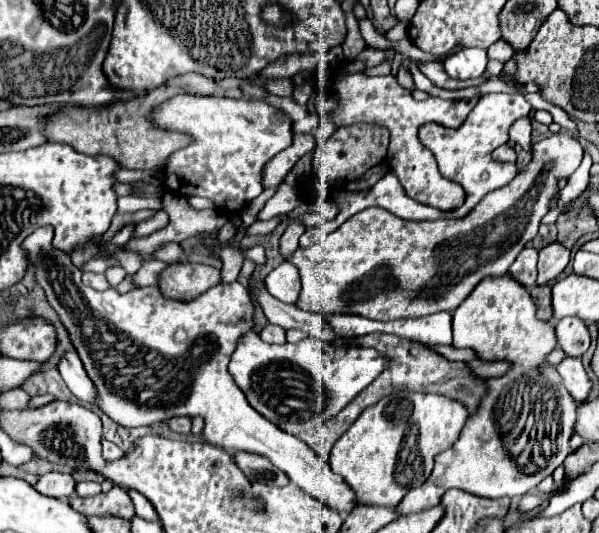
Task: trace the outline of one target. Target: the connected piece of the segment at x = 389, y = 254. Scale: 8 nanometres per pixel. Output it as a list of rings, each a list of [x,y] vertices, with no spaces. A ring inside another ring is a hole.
[[[557,133],[557,135],[551,135],[551,139],[543,139],[539,141],[537,145],[532,146],[532,159],[529,165],[523,167],[523,171],[519,171],[519,175],[507,183],[507,187],[501,187],[499,191],[491,191],[491,195],[483,197],[479,201],[479,205],[463,219],[435,219],[435,221],[405,221],[405,219],[399,219],[395,217],[393,213],[381,209],[381,207],[371,207],[371,209],[363,209],[361,213],[353,215],[349,221],[345,221],[337,231],[333,231],[331,235],[327,235],[325,239],[317,241],[315,245],[307,247],[307,249],[297,249],[293,255],[291,255],[291,263],[297,265],[299,269],[299,277],[301,277],[301,293],[299,293],[299,299],[297,299],[297,307],[303,309],[303,311],[311,311],[311,313],[321,313],[321,315],[361,315],[361,317],[367,317],[367,319],[375,319],[375,321],[393,321],[393,319],[401,319],[401,317],[425,317],[425,315],[431,315],[435,311],[455,311],[463,301],[465,297],[475,289],[475,285],[485,279],[485,277],[501,277],[501,275],[507,275],[509,267],[513,265],[515,257],[523,251],[523,247],[537,235],[537,229],[541,225],[541,219],[543,215],[549,211],[551,207],[551,199],[557,197],[559,193],[559,181],[561,179],[569,179],[571,173],[579,167],[583,159],[583,147],[581,143],[573,137],[573,135],[565,135],[565,133]]]

